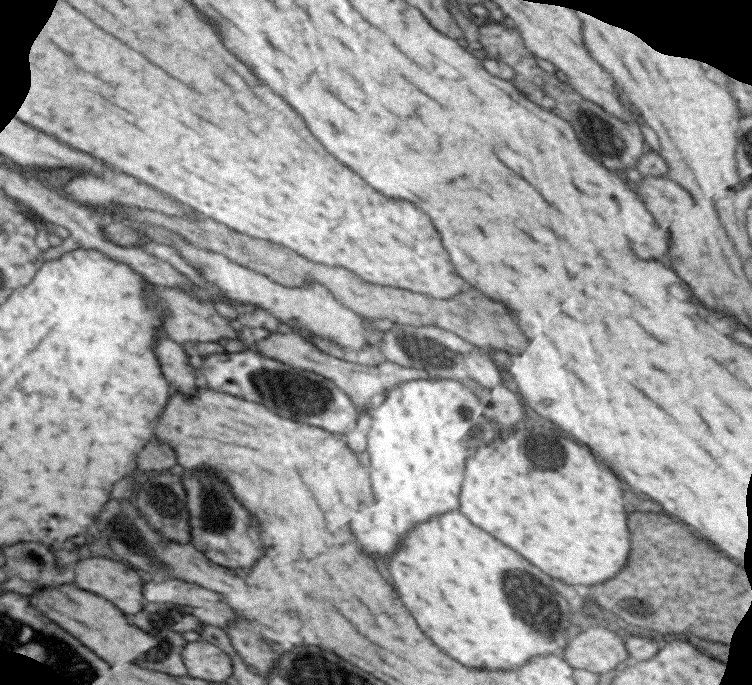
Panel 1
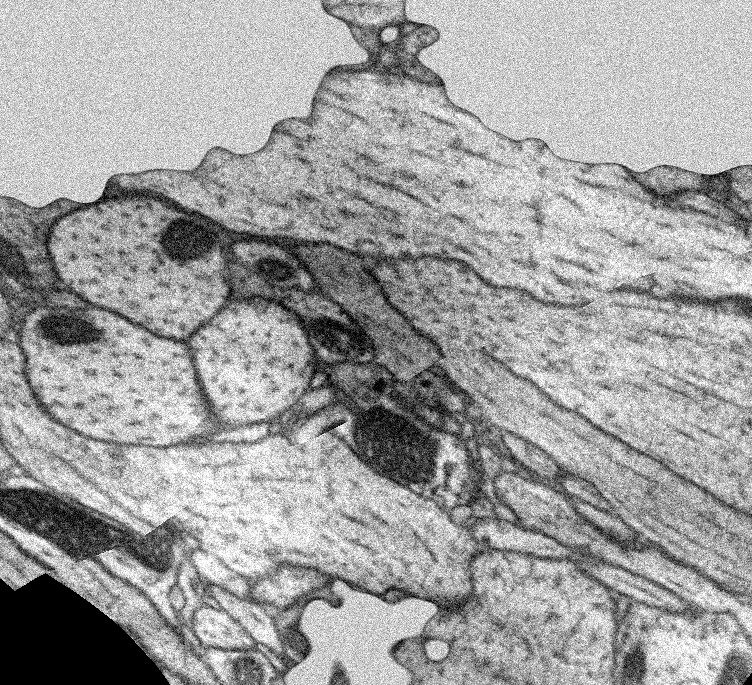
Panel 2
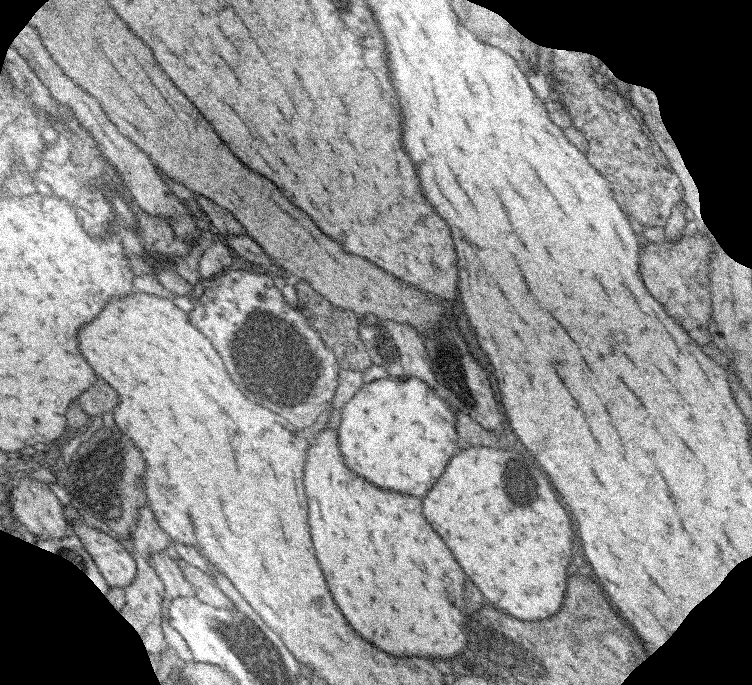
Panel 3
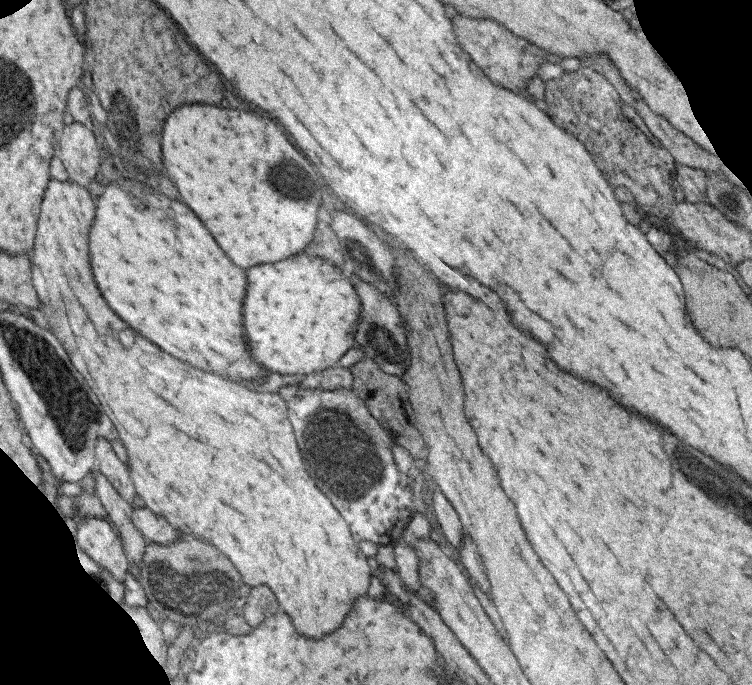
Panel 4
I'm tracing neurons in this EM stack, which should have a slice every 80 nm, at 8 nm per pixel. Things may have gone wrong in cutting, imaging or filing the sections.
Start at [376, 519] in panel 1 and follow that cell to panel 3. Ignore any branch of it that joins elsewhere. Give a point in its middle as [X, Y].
[399, 434]

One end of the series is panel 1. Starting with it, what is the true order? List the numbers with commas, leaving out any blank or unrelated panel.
1, 2, 4, 3

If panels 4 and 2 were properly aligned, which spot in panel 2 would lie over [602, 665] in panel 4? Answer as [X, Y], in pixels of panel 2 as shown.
[726, 508]

